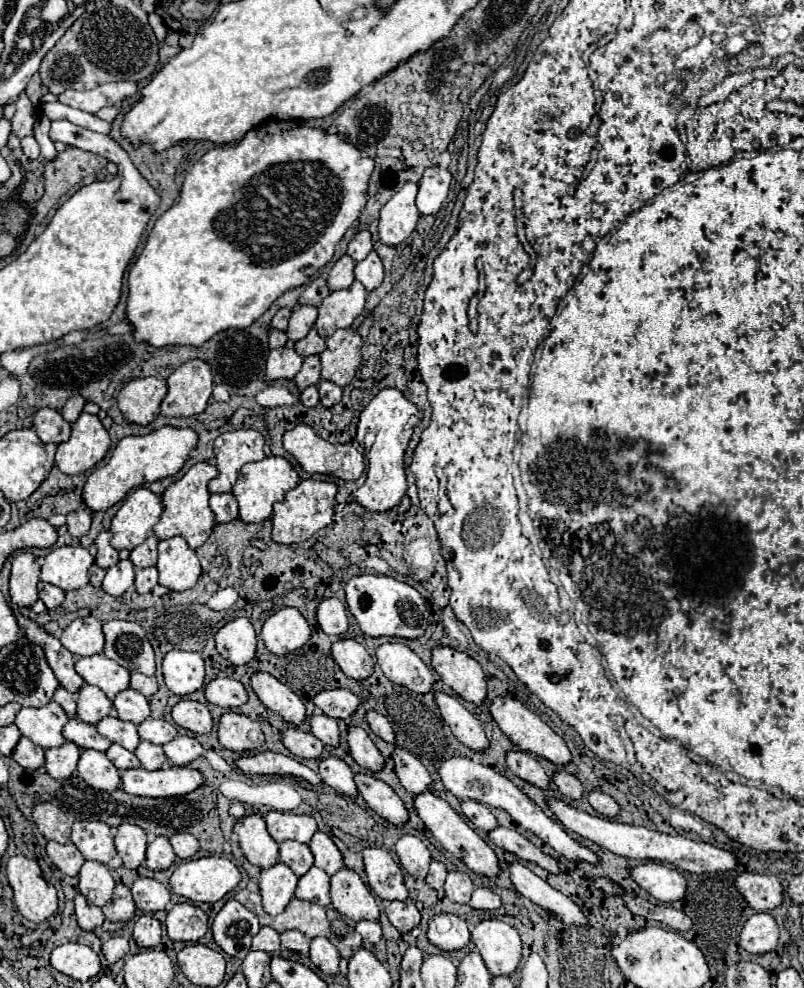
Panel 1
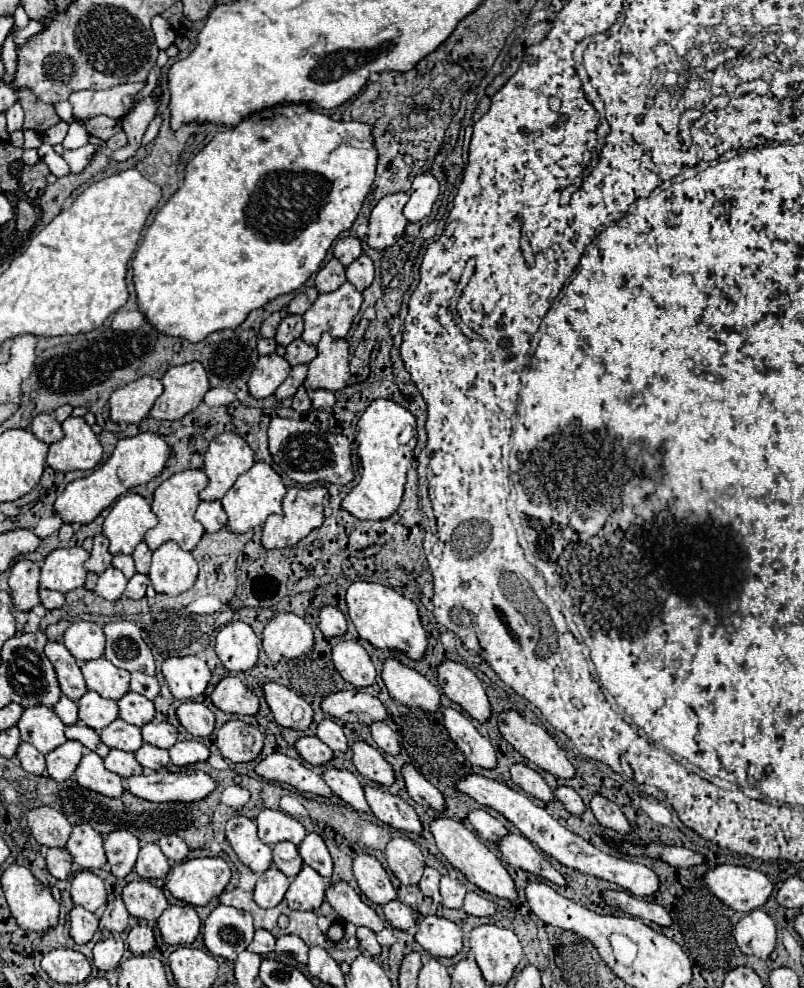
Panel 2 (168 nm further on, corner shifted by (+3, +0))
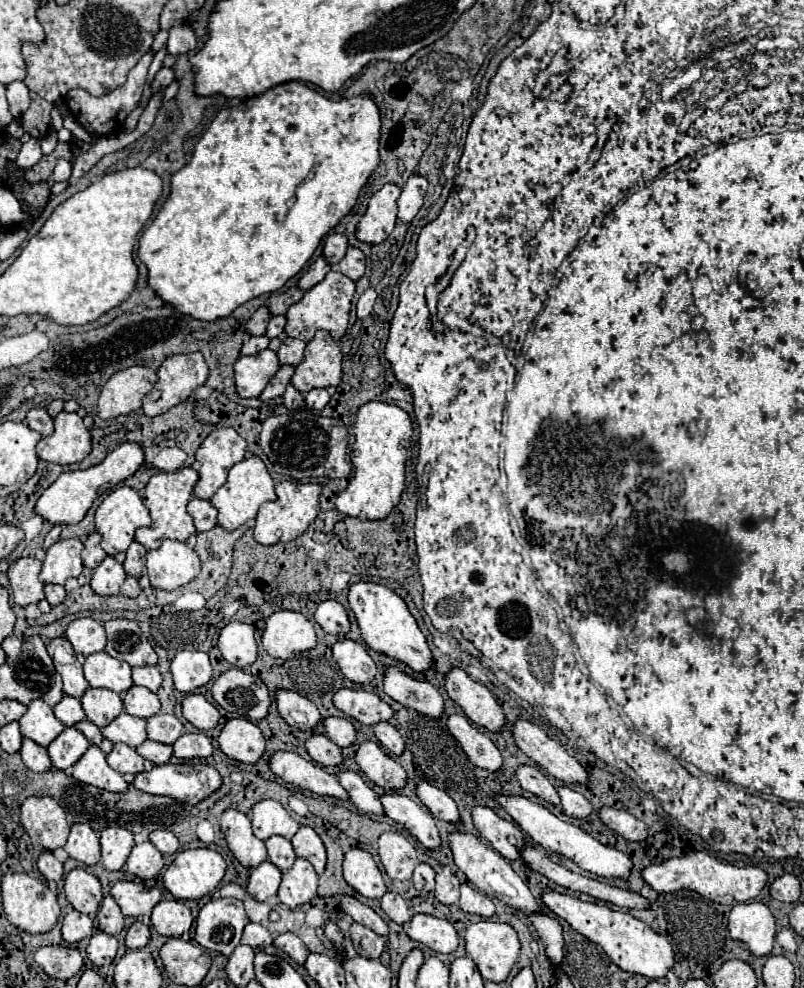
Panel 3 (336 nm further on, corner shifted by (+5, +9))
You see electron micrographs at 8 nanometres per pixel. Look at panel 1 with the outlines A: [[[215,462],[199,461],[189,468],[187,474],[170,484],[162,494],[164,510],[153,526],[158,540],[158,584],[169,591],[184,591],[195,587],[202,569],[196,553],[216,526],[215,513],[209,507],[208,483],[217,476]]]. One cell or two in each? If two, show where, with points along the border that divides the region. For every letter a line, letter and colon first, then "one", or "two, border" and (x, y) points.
A: two, border (158, 540), (167, 539), (172, 535), (180, 535), (195, 550)

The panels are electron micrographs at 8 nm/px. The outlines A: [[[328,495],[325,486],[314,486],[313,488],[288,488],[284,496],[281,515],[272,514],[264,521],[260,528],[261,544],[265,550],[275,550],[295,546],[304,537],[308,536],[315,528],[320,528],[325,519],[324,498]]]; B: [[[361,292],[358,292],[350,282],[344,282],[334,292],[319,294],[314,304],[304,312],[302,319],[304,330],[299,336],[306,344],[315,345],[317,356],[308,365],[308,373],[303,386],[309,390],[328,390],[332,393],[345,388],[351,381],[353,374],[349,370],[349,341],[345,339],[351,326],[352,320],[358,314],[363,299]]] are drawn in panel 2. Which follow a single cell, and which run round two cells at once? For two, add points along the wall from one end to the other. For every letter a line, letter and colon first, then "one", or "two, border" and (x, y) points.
A: one
B: two, border (344, 339), (336, 338), (325, 332), (315, 345)

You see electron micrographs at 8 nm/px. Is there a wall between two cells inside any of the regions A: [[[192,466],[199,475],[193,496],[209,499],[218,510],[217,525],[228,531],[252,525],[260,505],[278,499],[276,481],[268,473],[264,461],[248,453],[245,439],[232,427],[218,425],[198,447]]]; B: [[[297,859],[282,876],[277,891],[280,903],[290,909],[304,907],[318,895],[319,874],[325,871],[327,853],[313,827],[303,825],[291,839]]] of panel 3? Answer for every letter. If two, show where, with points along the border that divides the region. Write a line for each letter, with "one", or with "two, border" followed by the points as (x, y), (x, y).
A: two, border (248, 454), (229, 469), (226, 480), (209, 499)
B: two, border (297, 858), (305, 858), (318, 874)

